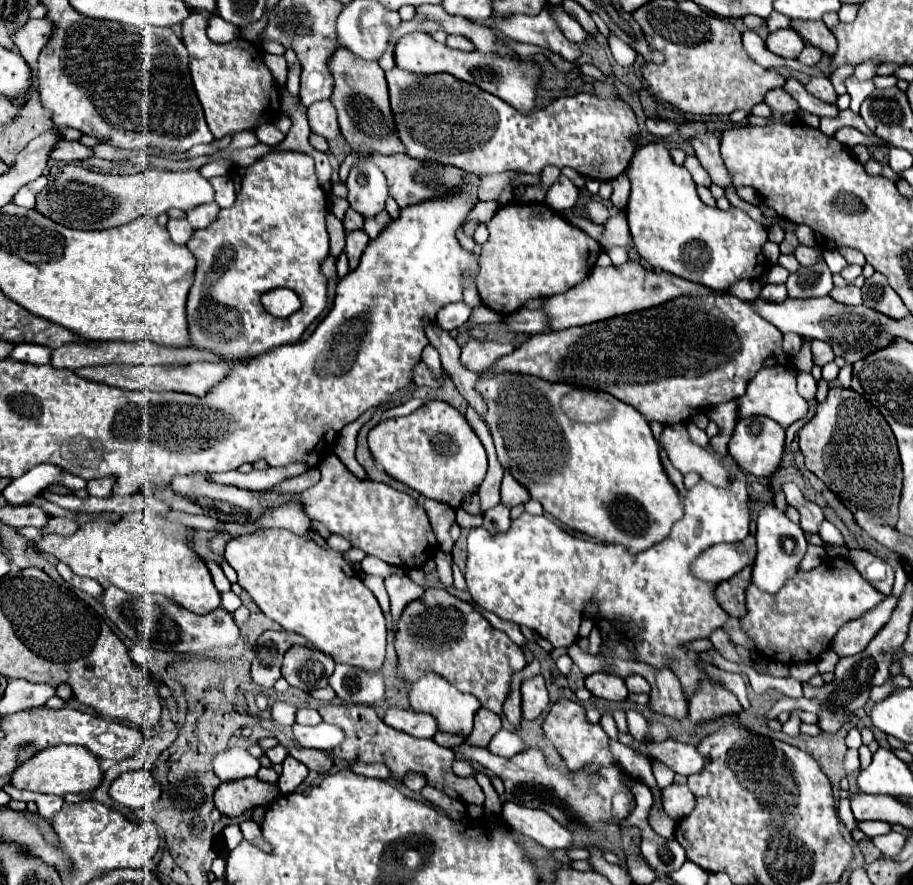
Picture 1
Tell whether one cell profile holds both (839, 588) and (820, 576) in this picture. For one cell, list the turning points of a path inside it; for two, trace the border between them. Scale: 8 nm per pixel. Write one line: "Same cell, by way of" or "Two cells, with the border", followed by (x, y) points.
Same cell, by way of (830, 579)

